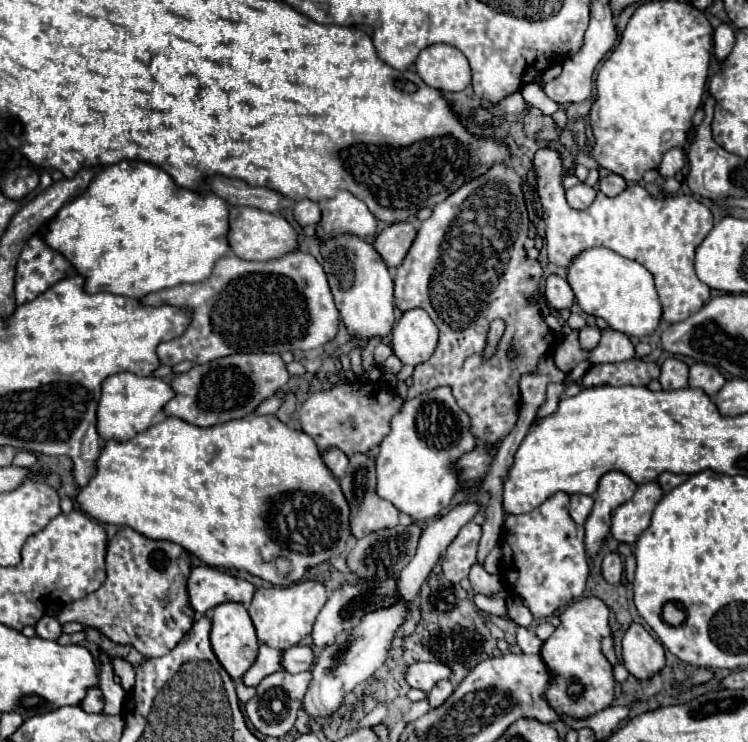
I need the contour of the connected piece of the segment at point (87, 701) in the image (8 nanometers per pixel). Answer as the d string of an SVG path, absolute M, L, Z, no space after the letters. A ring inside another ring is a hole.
M90 688L86 698L82 700L80 704L86 712L100 712L102 706L104 706L104 696L102 696L102 690L100 688Z

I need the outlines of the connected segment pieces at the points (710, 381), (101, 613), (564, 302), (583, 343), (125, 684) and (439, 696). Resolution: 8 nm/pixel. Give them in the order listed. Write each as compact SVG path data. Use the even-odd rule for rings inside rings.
M696 362L690 366L690 386L702 388L708 396L716 396L716 392L724 386L724 382L726 382L726 378L712 364Z
M122 528L108 544L104 584L96 592L84 596L82 600L66 604L62 612L56 616L56 620L60 624L80 622L86 628L98 628L110 640L118 644L132 644L138 652L142 652L148 658L164 656L182 640L182 636L192 628L194 622L194 610L188 608L188 598L186 598L188 574L190 574L190 562L188 562L188 552L184 548L180 548L174 542L146 538L138 534L134 528Z
M554 274L546 278L544 296L546 296L546 302L554 310L568 310L574 304L574 292L572 292L570 284L566 282L566 278L560 278L560 276L554 276Z
M592 324L592 326L586 326L586 328L582 328L582 330L579 331L580 348L592 350L592 348L596 348L600 342L600 338L602 338L602 334L600 334L598 326L594 326L594 324Z
M118 656L118 658L112 660L112 666L114 666L114 674L122 680L122 688L126 692L132 690L134 688L134 668L132 668L132 664Z
M440 680L428 694L428 700L430 700L430 708L436 708L440 706L450 694L454 692L454 686L448 682L448 680Z

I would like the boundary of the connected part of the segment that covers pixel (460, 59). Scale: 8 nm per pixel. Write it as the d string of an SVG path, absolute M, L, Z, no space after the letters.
M432 44L416 58L418 76L432 88L444 92L464 90L472 80L468 58L454 46Z

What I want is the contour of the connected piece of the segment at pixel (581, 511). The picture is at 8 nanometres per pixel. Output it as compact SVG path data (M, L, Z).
M572 494L570 496L570 516L576 524L584 524L590 510L592 510L592 496L586 496L586 494Z

